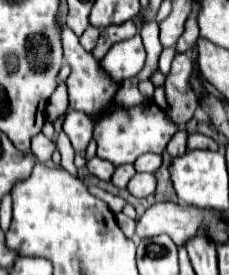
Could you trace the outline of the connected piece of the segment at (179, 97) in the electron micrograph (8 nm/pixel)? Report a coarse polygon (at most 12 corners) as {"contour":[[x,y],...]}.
{"contour":[[176,55],[164,83],[168,115],[184,125],[198,107],[192,59]]}

